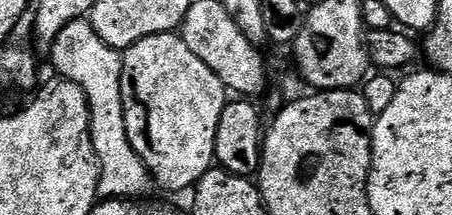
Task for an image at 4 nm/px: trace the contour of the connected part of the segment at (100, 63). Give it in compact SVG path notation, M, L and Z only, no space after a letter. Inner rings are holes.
M84 19L69 23L61 35L51 44L49 50L51 65L58 76L77 83L89 99L91 107L91 138L93 151L99 160L99 197L103 199L143 199L153 189L151 173L145 163L133 151L129 135L125 131L125 103L121 99L121 75L123 54L109 47L101 35Z

